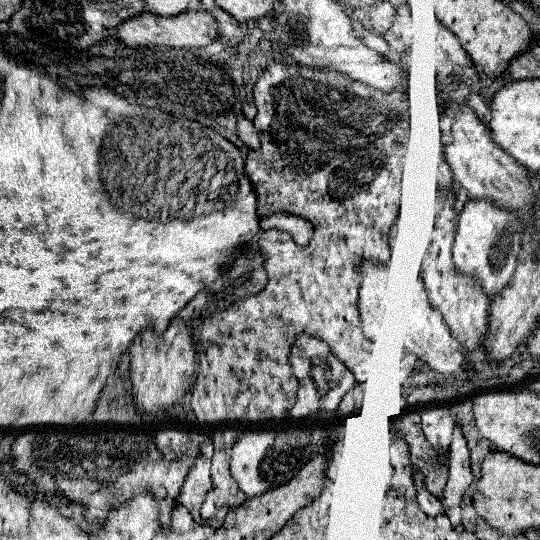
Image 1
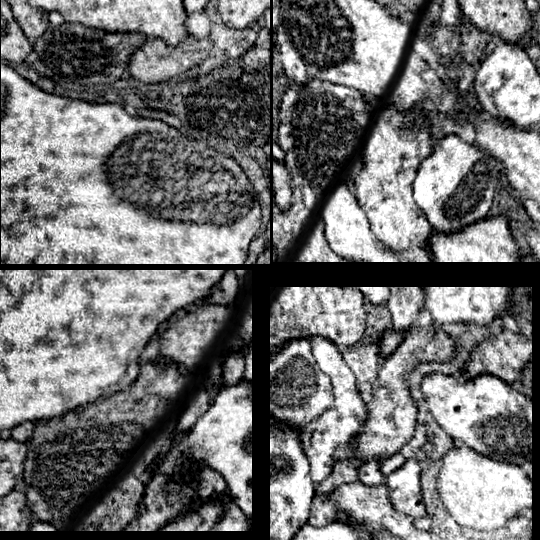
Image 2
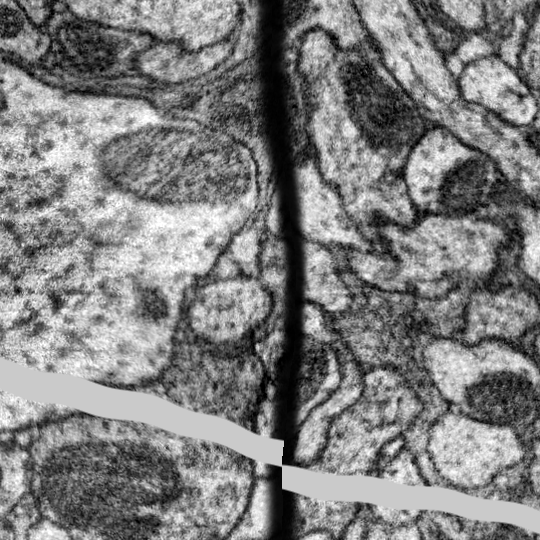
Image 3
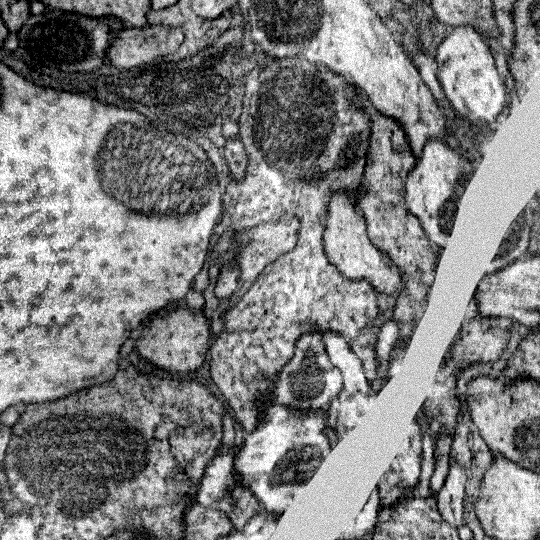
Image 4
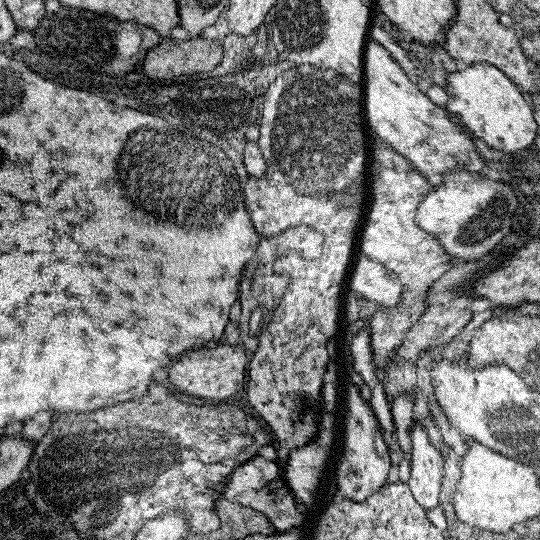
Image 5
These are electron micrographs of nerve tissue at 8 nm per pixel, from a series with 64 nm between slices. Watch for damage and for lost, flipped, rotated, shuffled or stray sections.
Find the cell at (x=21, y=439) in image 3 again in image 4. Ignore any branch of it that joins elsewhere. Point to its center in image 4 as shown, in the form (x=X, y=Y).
(x=10, y=417)

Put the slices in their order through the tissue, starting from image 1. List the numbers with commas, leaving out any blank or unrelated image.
1, 5, 4, 2, 3

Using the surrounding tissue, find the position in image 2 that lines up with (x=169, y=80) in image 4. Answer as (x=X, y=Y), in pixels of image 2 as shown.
(x=202, y=88)

